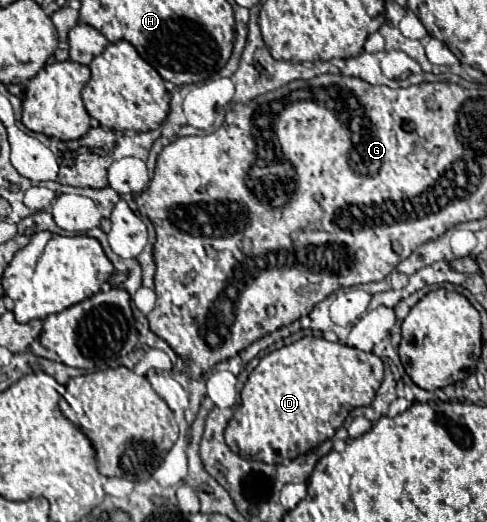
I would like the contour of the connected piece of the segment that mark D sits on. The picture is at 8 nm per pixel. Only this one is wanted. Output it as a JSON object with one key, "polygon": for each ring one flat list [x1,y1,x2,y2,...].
{"polygon":[[304,336,302,340,270,352,248,376,242,388,242,402,236,408,226,428,226,444,244,460,266,464,280,464,286,458,296,458,324,440,332,438,344,424,350,410,370,406,382,382,382,360,372,352,362,352,338,342,328,342,318,336]]}

